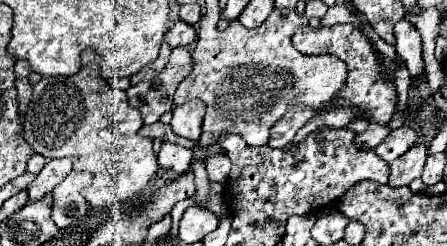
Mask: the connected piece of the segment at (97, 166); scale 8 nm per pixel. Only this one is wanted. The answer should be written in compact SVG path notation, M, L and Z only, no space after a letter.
M85 53L83 67L77 75L71 77L43 77L33 87L33 97L29 101L29 109L25 113L25 127L23 137L33 147L35 153L43 155L45 159L53 157L75 157L75 173L85 173L87 179L83 179L87 185L83 197L87 203L95 209L105 209L113 203L121 203L137 195L141 189L147 187L147 183L157 173L157 157L151 151L151 139L139 137L137 131L141 129L143 121L137 109L133 109L127 101L125 91L119 91L117 87L109 85L99 75L99 57L93 53Z

